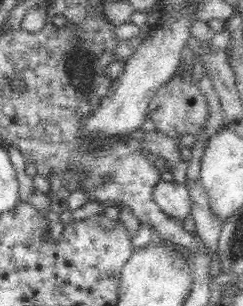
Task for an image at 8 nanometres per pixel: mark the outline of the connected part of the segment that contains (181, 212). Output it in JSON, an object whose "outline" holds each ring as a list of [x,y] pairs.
{"outline":[[[162,181],[153,192],[153,201],[169,216],[184,221],[192,211],[192,201],[186,185]]]}

